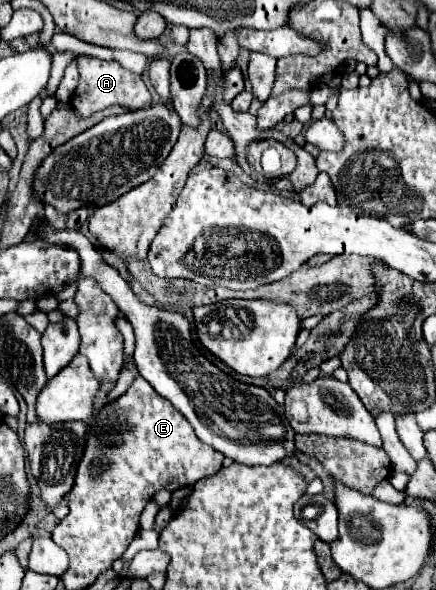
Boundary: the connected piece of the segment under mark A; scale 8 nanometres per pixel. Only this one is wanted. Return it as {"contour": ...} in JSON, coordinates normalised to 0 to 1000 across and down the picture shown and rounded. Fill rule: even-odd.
{"contour":[[[177,95],[177,112],[181,112],[181,142],[163,163],[163,180],[167,186],[200,200],[222,186],[241,186],[250,180],[291,180],[291,186],[319,186],[346,176],[346,159],[319,125],[296,122],[264,102],[227,102],[213,95]]]}

